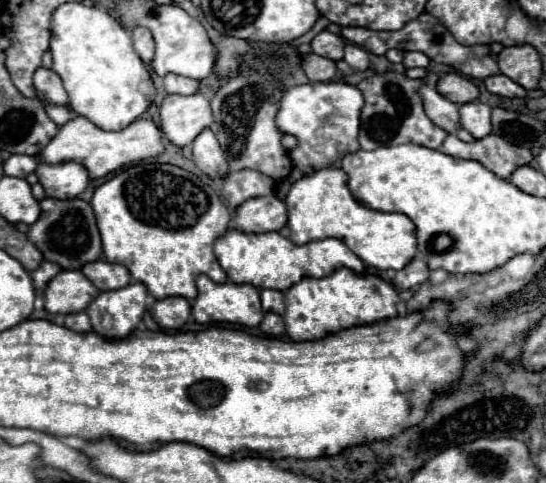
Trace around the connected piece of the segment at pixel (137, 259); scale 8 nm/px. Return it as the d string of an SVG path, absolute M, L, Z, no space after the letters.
M162 163L132 165L96 187L90 205L96 215L106 261L122 263L136 281L146 285L152 297L164 299L180 295L186 299L194 299L194 279L202 273L216 283L226 281L226 273L222 271L214 255L214 239L228 231L230 213L220 201L218 193L194 173L184 171L176 165Z

